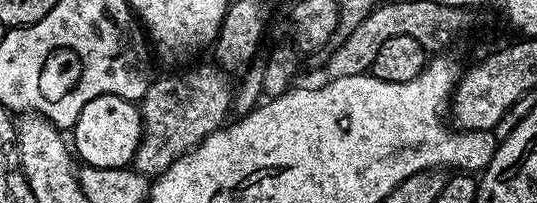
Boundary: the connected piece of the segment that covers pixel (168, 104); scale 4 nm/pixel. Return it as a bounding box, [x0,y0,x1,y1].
[132,64,234,178]

